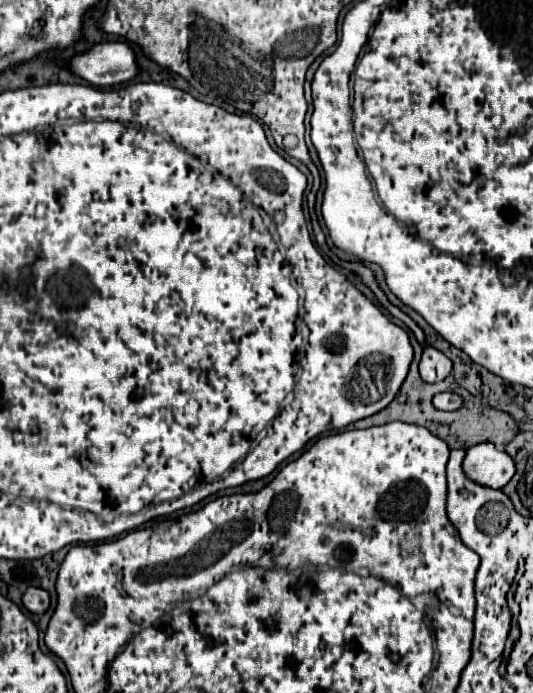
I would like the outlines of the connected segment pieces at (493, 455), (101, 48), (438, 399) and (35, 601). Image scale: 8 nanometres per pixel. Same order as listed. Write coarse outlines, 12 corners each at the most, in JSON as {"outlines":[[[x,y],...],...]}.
{"outlines":[[[490,442],[466,450],[464,472],[482,486],[502,488],[516,468]],[[126,42],[96,44],[70,68],[102,88],[140,72]],[[436,394],[438,410],[458,410],[464,404],[460,394]],[[30,586],[22,602],[32,614],[44,614],[50,594]]]}

